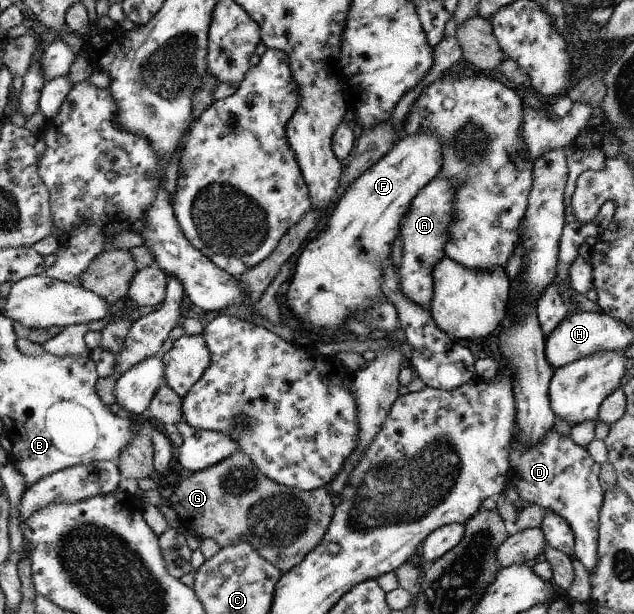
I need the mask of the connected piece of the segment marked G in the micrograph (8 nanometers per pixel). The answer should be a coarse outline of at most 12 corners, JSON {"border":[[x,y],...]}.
{"border":[[237,451],[187,474],[182,530],[245,541],[284,573],[321,543],[336,501],[271,481]]}

